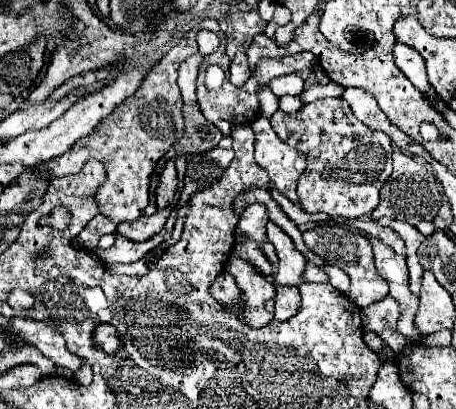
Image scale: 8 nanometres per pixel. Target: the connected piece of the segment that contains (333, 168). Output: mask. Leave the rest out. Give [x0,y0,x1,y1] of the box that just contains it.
[271,99,393,219]

